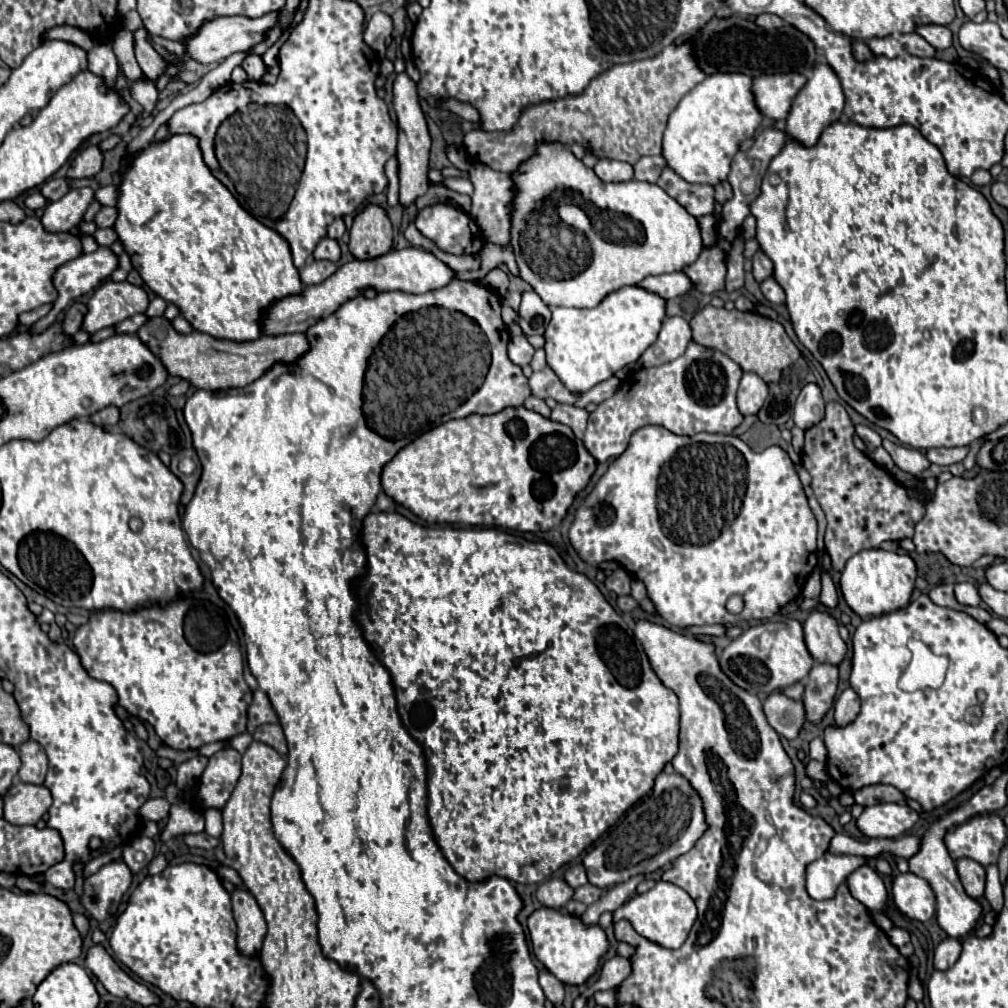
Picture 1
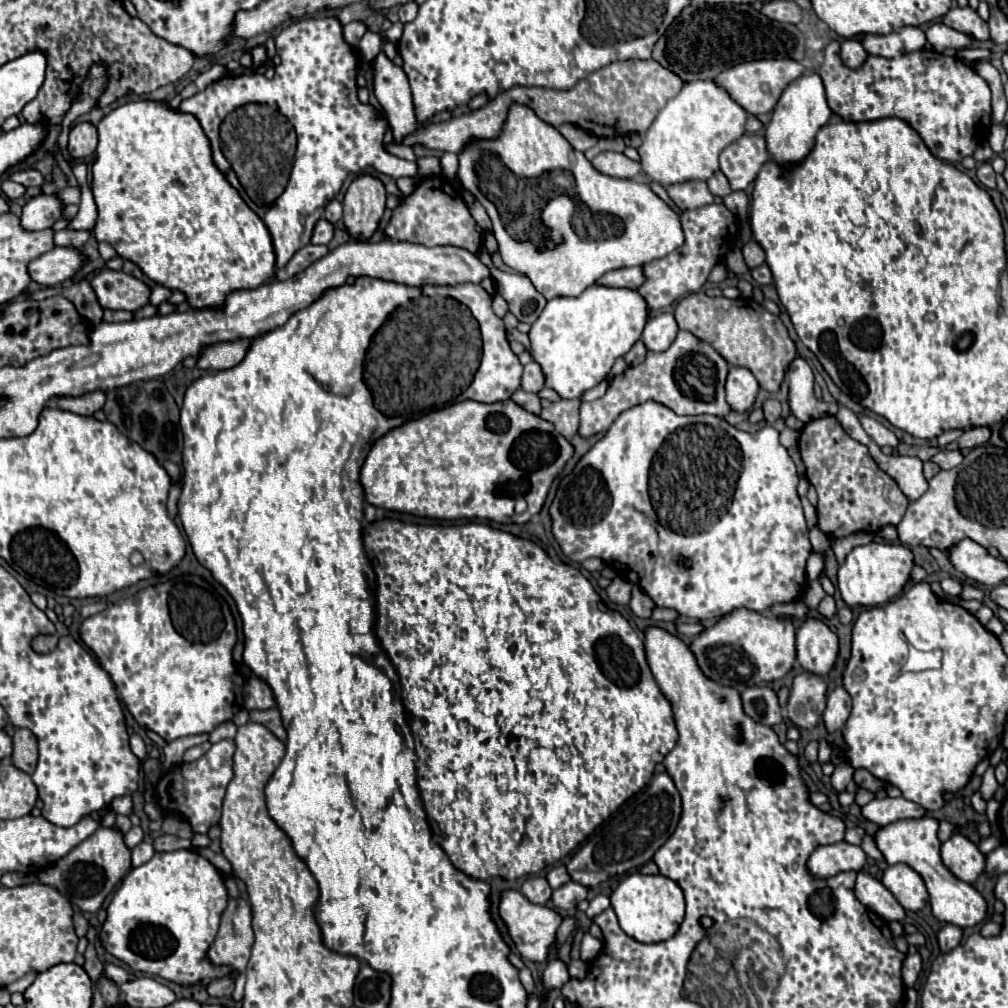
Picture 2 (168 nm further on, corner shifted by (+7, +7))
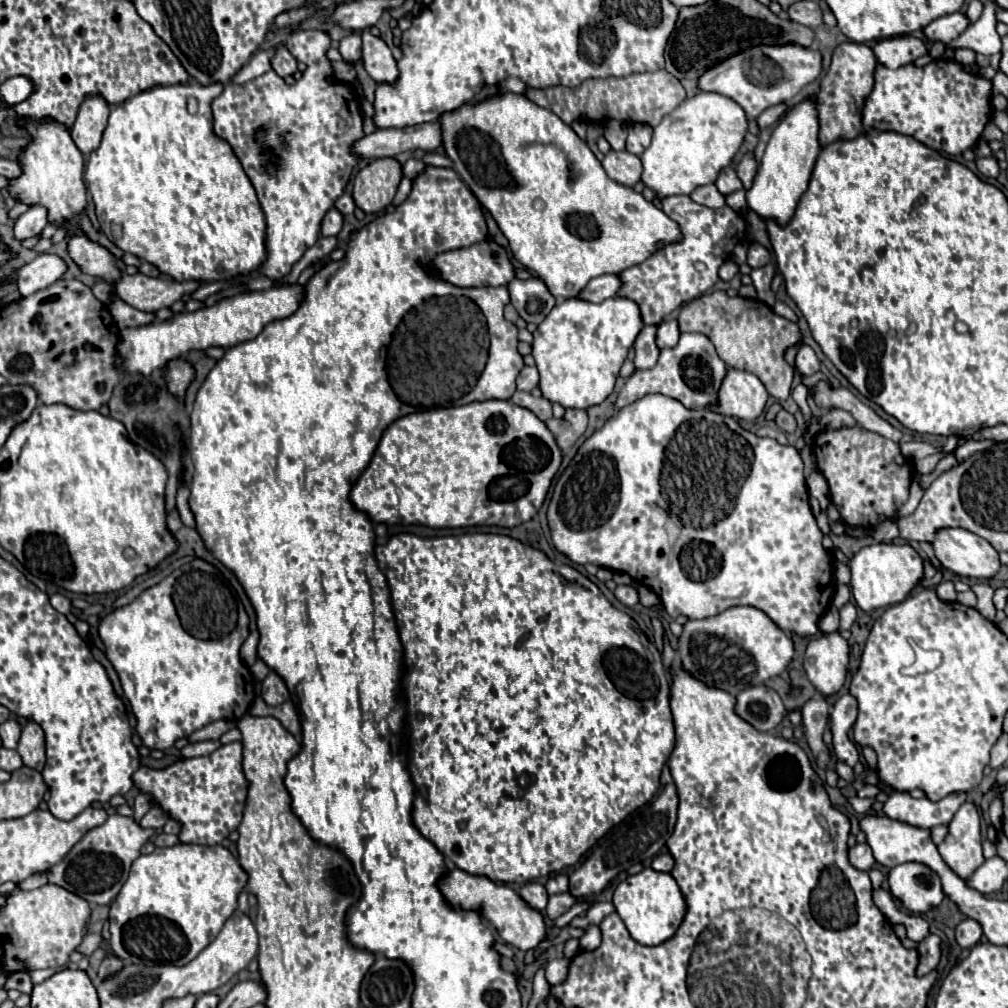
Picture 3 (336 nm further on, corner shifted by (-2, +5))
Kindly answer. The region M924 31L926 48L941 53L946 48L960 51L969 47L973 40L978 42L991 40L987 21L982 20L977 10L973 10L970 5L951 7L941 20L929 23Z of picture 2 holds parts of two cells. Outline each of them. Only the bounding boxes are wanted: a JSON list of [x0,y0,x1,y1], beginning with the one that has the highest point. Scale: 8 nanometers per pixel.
[[941,5,991,42],[924,20,973,52]]

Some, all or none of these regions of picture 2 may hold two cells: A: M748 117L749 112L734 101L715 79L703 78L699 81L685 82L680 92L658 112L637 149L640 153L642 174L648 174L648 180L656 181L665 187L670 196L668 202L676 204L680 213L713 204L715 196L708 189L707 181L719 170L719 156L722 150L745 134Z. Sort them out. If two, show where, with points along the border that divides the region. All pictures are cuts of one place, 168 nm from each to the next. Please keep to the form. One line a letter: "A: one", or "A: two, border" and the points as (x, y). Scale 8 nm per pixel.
A: two, border (706, 181), (688, 179), (664, 186)

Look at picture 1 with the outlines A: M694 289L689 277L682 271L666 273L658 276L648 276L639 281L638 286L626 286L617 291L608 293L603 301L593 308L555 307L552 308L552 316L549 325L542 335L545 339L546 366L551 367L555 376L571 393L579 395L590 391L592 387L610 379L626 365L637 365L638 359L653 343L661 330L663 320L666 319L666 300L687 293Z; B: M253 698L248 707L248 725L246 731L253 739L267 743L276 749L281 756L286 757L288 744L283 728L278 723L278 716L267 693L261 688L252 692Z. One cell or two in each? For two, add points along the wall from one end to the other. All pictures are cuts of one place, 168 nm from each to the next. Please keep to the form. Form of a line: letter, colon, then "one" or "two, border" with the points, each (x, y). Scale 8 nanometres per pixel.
A: two, border (638, 286), (658, 294), (665, 300)
B: two, border (277, 722), (261, 724), (251, 733)

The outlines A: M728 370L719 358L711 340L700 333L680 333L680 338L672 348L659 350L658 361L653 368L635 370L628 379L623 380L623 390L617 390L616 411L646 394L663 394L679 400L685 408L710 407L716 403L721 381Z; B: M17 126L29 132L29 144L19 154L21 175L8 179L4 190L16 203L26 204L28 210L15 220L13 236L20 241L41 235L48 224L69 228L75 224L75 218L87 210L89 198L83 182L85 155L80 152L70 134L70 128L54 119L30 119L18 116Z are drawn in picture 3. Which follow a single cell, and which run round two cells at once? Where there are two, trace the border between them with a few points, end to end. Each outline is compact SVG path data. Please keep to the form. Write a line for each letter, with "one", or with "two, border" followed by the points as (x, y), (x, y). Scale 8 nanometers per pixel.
A: one
B: two, border (28, 207), (30, 205), (42, 205), (46, 210), (48, 223)

